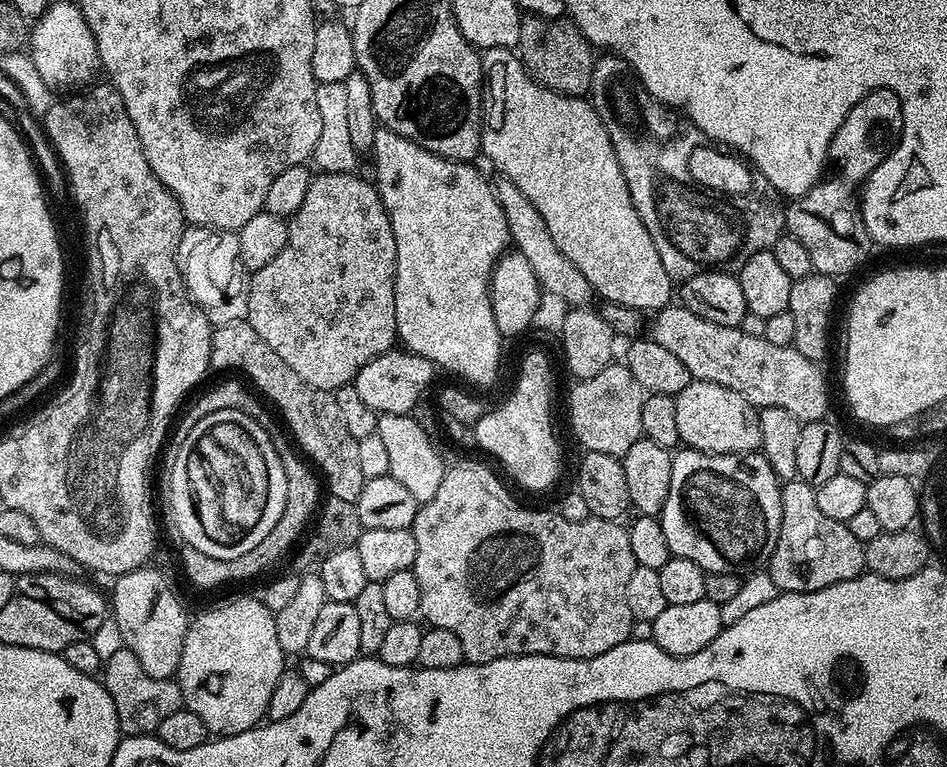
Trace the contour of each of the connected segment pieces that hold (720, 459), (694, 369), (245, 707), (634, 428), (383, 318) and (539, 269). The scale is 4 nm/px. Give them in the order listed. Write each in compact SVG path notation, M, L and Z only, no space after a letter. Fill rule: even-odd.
M681 447L672 457L670 494L658 517L672 555L690 558L705 573L744 574L759 569L772 557L778 542L781 487L770 462L759 451L739 456Z
M672 302L668 307L659 309L656 316L650 320L650 338L658 342L670 354L676 355L682 366L690 370L693 380L705 380L726 386L742 398L751 402L753 408L769 408L778 406L786 410L789 414L794 414L802 422L810 420L822 420L829 414L828 412L828 380L824 377L821 365L810 358L802 358L798 350L794 347L774 346L771 342L766 342L763 336L754 338L751 334L746 334L742 329L734 326L718 326L718 322L710 322L698 314L694 314L690 309L684 307L683 303Z
M255 595L228 600L217 608L208 608L201 616L193 615L188 633L182 642L182 658L175 674L184 699L183 707L189 708L202 722L206 722L213 737L233 736L257 727L267 717L270 694L278 686L278 678L286 667L286 653L278 646L278 630L274 613Z
M613 362L606 365L594 378L576 380L573 383L572 393L568 396L568 420L572 423L572 432L576 440L581 444L584 452L597 452L598 454L610 454L611 456L624 457L626 450L634 446L634 442L642 439L642 402L646 395L642 386L630 374L627 363Z
M328 173L316 174L312 177L312 182L306 192L306 198L302 198L302 206L288 220L288 237L286 246L274 258L274 262L266 262L258 271L251 273L248 282L248 314L246 322L258 330L258 338L302 378L315 388L321 388L324 392L335 393L336 389L352 384L356 379L358 370L366 366L374 358L378 358L382 353L389 351L397 343L396 319L394 318L394 278L396 277L396 243L394 242L394 230L388 217L387 210L380 197L379 190L375 183L363 180L359 174L348 173Z
M503 178L497 181L494 184L496 197L506 214L506 226L511 243L515 251L520 252L522 258L526 258L526 262L530 262L530 270L534 270L541 289L547 295L549 292L550 295L557 296L568 308L589 307L593 303L591 300L594 300L590 282L586 282L582 270L578 270L578 266L574 266L574 262L570 262L570 258L566 258L566 254L558 250L554 238L550 238L550 230L546 230L546 222L542 222L542 214L538 214L534 207L534 202L530 202L530 198L526 198L526 194L522 194L522 190L514 186L514 182Z

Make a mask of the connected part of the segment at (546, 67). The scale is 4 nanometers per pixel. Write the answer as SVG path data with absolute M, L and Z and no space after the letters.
M525 15L520 22L518 55L528 75L543 88L581 98L591 93L594 49L571 19L547 20L545 16Z

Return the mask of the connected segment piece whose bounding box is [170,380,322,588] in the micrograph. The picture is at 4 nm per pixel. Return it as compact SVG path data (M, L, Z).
M224 380L221 384L214 385L209 392L202 393L192 405L189 403L187 405L188 413L184 417L181 415L171 429L171 443L178 446L182 442L186 442L186 434L195 424L202 422L202 418L206 418L206 414L214 414L220 408L237 408L238 411L254 418L254 422L258 422L258 426L262 426L262 430L266 430L266 434L282 462L282 470L286 474L286 506L282 510L282 518L278 518L278 526L274 526L274 530L270 530L270 534L266 534L266 538L262 538L262 542L258 542L258 546L254 546L254 550L246 550L246 554L242 554L238 558L212 560L210 554L202 554L193 548L184 550L180 556L181 562L184 563L184 576L196 588L220 588L223 584L230 583L231 580L252 580L255 576L262 575L267 568L274 567L288 551L291 553L297 547L298 541L309 531L322 503L321 477L309 467L305 457L294 447L289 433L282 427L281 421L274 415L273 409L247 383L244 384L239 384L236 380Z

